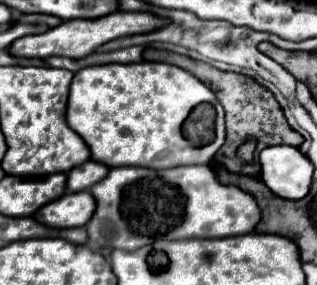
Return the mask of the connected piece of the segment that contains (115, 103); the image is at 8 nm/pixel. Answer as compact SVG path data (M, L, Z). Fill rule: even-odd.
M134 62L134 64L100 64L86 66L74 74L68 100L68 126L88 144L92 158L112 166L144 166L174 168L182 164L208 164L224 144L224 112L220 108L198 108L200 104L216 104L214 92L194 74L166 62Z

